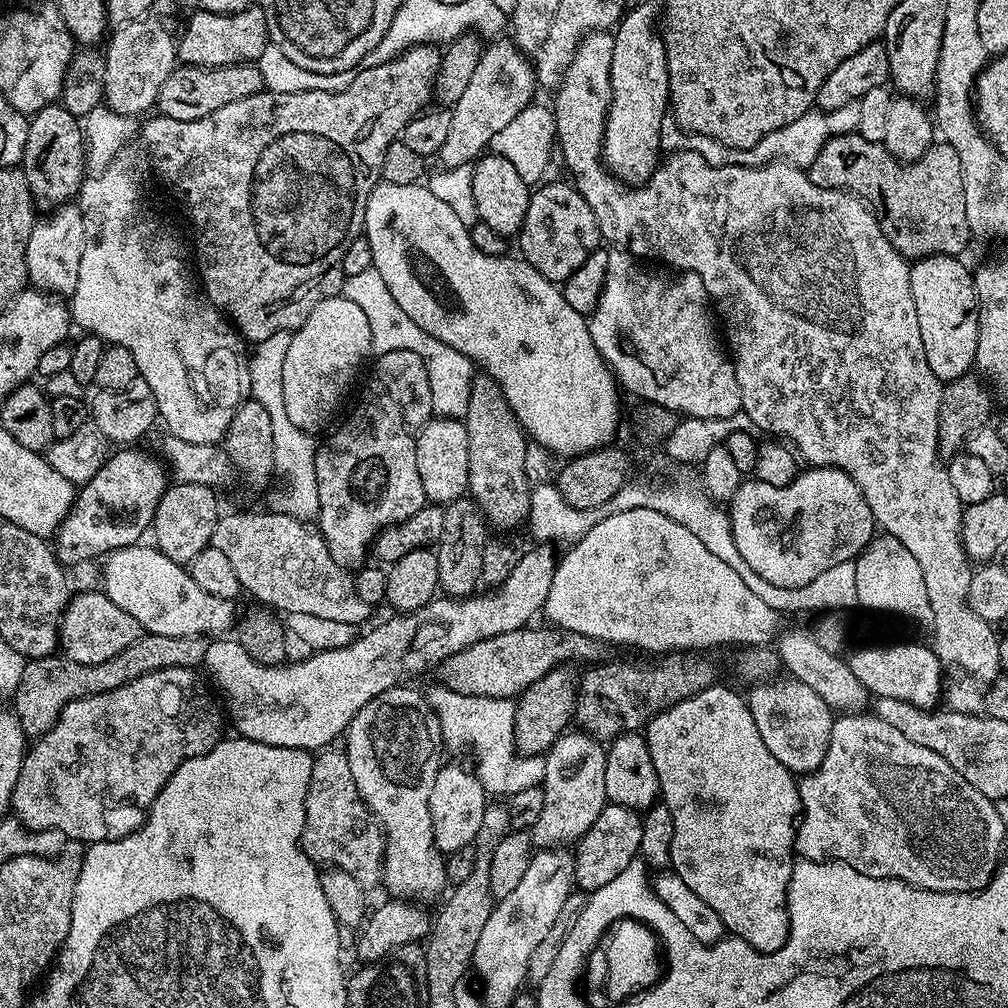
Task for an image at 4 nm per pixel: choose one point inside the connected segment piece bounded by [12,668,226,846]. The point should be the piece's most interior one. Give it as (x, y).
(125, 744)

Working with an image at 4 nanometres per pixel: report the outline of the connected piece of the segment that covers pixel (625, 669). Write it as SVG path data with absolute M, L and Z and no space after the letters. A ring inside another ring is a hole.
M689 650L667 653L663 658L657 659L660 660L657 664L608 664L609 662L604 662L599 666L589 667L585 671L588 673L585 676L581 675L578 680L574 716L578 724L580 720L579 727L601 742L611 742L627 732L640 732L658 713L665 712L670 706L711 688L717 683L716 664L708 656L711 655Z

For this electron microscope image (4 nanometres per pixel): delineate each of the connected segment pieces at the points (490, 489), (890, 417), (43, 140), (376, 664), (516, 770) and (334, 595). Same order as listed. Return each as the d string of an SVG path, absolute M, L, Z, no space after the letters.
M487 374L472 378L470 406L464 415L464 425L470 438L470 474L468 492L493 529L516 528L528 518L532 488L526 475L526 454L529 437L521 428L510 402L502 394L500 384Z
M589 34L585 36L581 44L576 47L576 53L572 55L570 66L564 71L564 76L561 78L558 87L554 92L554 95L556 95L554 111L556 113L556 140L558 141L558 150L561 150L564 154L565 166L572 171L572 177L570 177L571 183L582 194L582 198L586 198L586 206L590 206L590 210L594 210L594 218L598 222L598 230L600 231L601 237L603 237L609 245L626 251L630 253L631 256L643 258L648 262L656 262L652 260L661 260L661 262L664 263L661 265L667 266L669 269L679 270L681 272L693 272L694 274L698 274L698 278L702 278L702 286L706 286L709 297L715 301L715 311L718 313L719 319L720 316L724 319L724 328L728 331L728 340L726 336L726 348L730 353L730 359L734 366L734 374L738 378L738 386L740 387L740 406L743 415L748 415L762 431L768 432L764 434L771 434L773 437L779 438L781 441L787 442L791 445L791 447L795 449L803 459L805 456L805 458L809 460L807 462L809 465L817 468L840 468L849 476L849 478L851 478L852 481L855 482L858 486L858 490L862 490L862 494L866 498L866 506L870 506L870 514L876 519L877 525L879 525L887 535L898 538L898 542L902 542L902 546L906 546L906 550L910 550L910 554L914 554L918 566L922 566L922 578L926 578L926 598L928 599L930 624L933 624L933 626L936 627L936 641L934 641L934 647L936 650L936 656L940 660L941 665L948 667L949 664L950 667L957 668L957 670L960 671L957 673L963 674L965 677L971 678L976 682L991 682L997 679L1002 672L1000 667L1001 637L999 635L996 636L995 630L992 629L995 627L993 627L989 621L984 620L980 615L973 612L972 609L968 607L968 591L970 590L970 582L972 581L974 568L970 563L967 554L964 553L964 544L960 540L960 523L964 517L965 505L960 503L958 494L954 491L954 485L950 483L950 474L948 473L947 467L945 467L945 465L938 459L938 453L940 451L940 443L938 442L938 406L942 402L942 382L936 377L934 370L930 370L930 362L926 362L926 350L922 346L922 330L918 330L918 310L914 306L914 294L910 290L910 274L912 273L912 270L909 261L905 260L904 255L898 250L894 250L894 246L890 246L890 242L882 234L880 222L876 219L875 212L872 211L871 207L869 207L865 201L861 200L859 196L855 196L853 192L846 192L842 188L823 188L822 186L814 186L810 182L807 171L805 171L803 167L796 167L793 164L775 162L758 165L756 167L750 165L728 165L719 168L718 166L712 166L709 162L706 162L706 158L700 157L696 153L681 151L671 153L671 155L669 155L659 167L657 167L656 171L653 172L652 176L649 180L645 181L644 184L633 186L631 184L625 184L623 180L619 180L617 176L612 175L612 173L608 171L602 159L604 154L604 123L608 117L608 107L612 101L612 87L610 86L610 58L614 58L614 35Z
M60 102L38 110L28 121L26 150L22 167L26 182L30 182L30 194L41 213L48 214L62 205L69 203L79 193L81 184L86 179L85 171L85 136L81 121Z
M524 552L518 566L510 570L510 578L506 578L506 582L495 585L491 590L484 590L488 592L481 591L463 598L437 598L416 612L392 614L385 624L360 634L352 644L338 649L313 651L297 664L259 664L254 658L250 658L250 654L246 654L246 650L242 650L236 639L212 638L208 640L202 668L212 675L218 696L220 691L219 699L226 709L227 719L231 727L233 724L240 731L237 733L243 739L283 748L324 750L333 743L331 740L335 736L343 737L347 733L348 724L358 714L358 710L366 706L366 702L407 681L404 680L407 676L416 676L419 672L426 671L431 664L443 664L446 658L450 658L458 650L468 648L474 642L529 627L535 621L532 619L536 614L538 616L543 613L546 594L550 590L557 563L558 556L552 552Z
M453 688L427 689L429 706L434 710L438 722L442 726L442 738L445 749L473 748L476 751L476 777L482 782L485 793L496 798L504 798L509 794L527 787L541 787L546 774L546 762L540 754L518 754L514 738L515 703L511 699L486 698L485 696L467 696L455 692Z
M232 512L221 515L214 526L211 547L222 550L238 574L238 582L245 593L253 596L253 601L267 606L277 613L290 612L314 614L315 617L330 618L335 622L348 622L363 625L370 612L370 606L358 598L358 590L353 573L338 566L330 558L330 550L321 538L319 531L311 523L287 516L285 512Z

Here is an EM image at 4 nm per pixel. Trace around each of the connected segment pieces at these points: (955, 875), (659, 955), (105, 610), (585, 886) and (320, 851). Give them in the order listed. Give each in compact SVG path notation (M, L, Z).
M840 714L833 719L832 729L830 730L830 746L826 750L826 758L822 758L822 764L814 769L813 772L807 773L799 781L800 787L800 814L796 825L796 847L795 851L799 853L805 860L823 861L827 858L829 861L837 864L845 864L846 866L854 866L854 870L858 870L862 874L866 874L870 878L878 878L879 880L891 878L893 880L903 880L906 884L912 884L915 888L929 888L935 892L978 892L981 888L985 888L990 881L992 875L995 874L997 868L1000 867L1002 853L1004 848L1004 832L1006 826L1000 817L1000 809L990 798L983 796L978 790L974 790L974 786L970 786L970 782L966 782L966 778L962 778L962 774L958 774L958 770L954 770L954 766L950 766L950 762L946 762L946 758L942 758L938 754L934 754L934 750L926 750L926 746L918 746L918 742L910 742L910 738L906 738L899 730L894 730L894 726L890 726L890 722L882 722L880 717L875 714Z
M622 918L603 932L599 943L594 946L593 953L602 954L602 979L604 1002L614 1006L624 1006L624 996L628 996L640 984L648 984L650 988L659 987L667 974L670 974L670 954L666 950L666 942L662 942L662 934L651 925L645 925L634 918Z
M102 590L76 593L69 599L60 620L60 648L65 659L82 665L101 665L143 635L138 620L110 601Z
M605 804L602 814L598 814L594 826L590 826L590 830L586 830L586 834L575 845L575 887L591 894L594 890L606 886L606 882L618 878L618 874L622 874L622 870L626 870L626 866L637 863L641 842L641 813L630 810L626 806Z
M334 749L321 751L313 759L300 847L313 863L342 870L370 890L383 879L383 829L358 794L347 753Z

